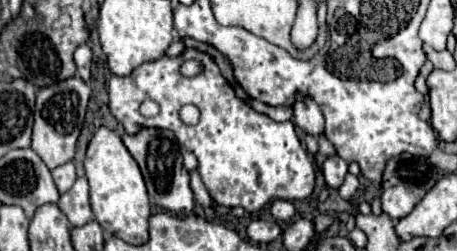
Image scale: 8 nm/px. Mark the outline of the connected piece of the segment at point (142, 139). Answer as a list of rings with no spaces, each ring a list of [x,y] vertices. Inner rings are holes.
[[[140,128],[140,132],[136,132],[136,134],[124,134],[122,142],[126,144],[128,152],[132,154],[132,158],[138,162],[138,166],[142,170],[152,204],[160,206],[164,210],[182,214],[182,216],[190,214],[194,208],[194,196],[192,196],[190,184],[188,184],[190,176],[182,164],[180,144],[178,144],[176,136],[170,130],[162,130],[162,128]]]

